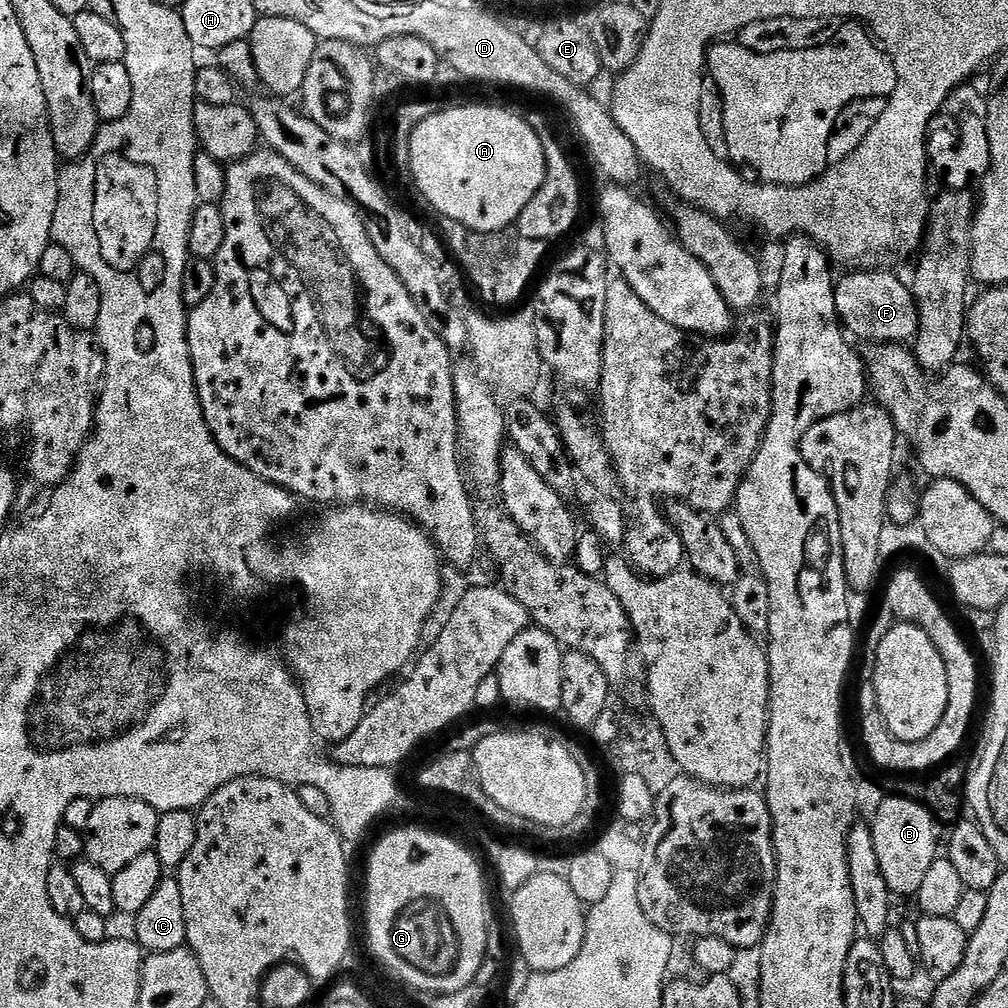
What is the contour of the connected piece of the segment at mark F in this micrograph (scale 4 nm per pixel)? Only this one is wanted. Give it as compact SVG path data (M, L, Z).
M863 269L844 274L844 278L835 283L835 310L847 333L857 341L866 340L868 344L909 343L916 337L919 328L917 304L911 287L890 270Z

